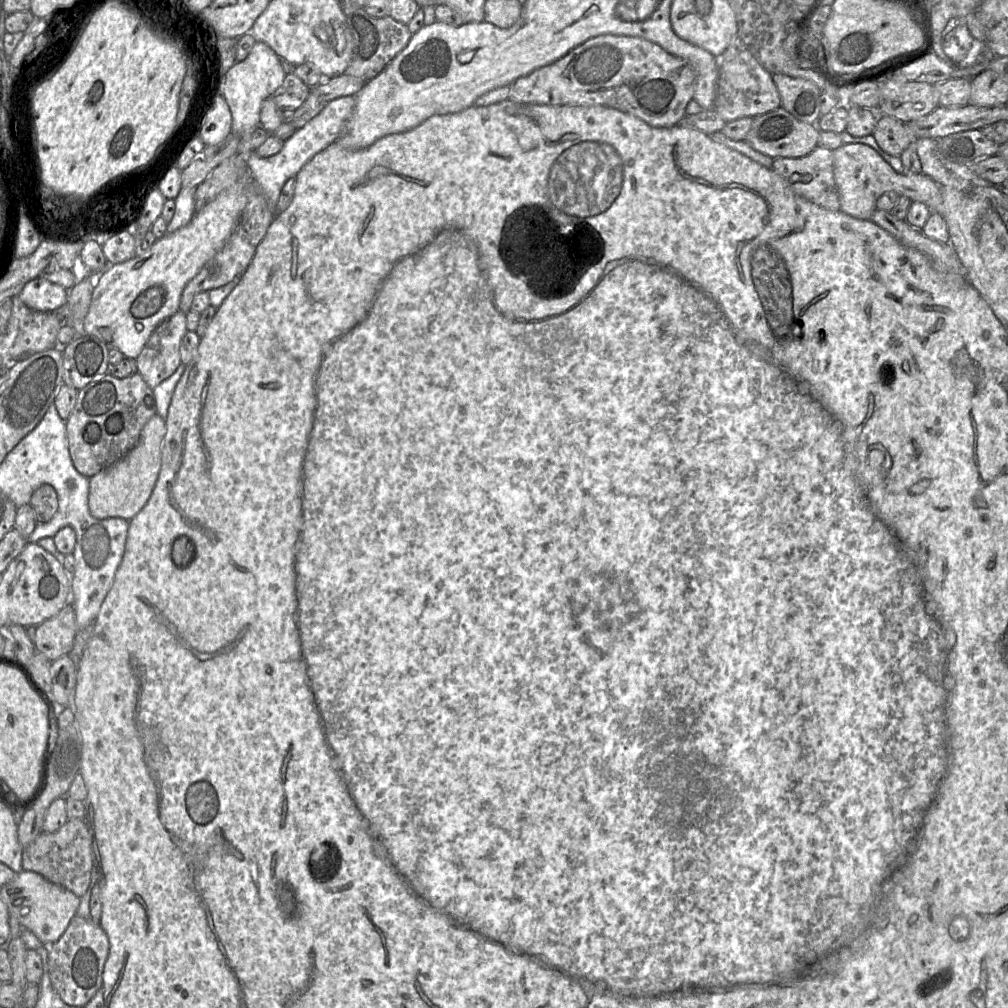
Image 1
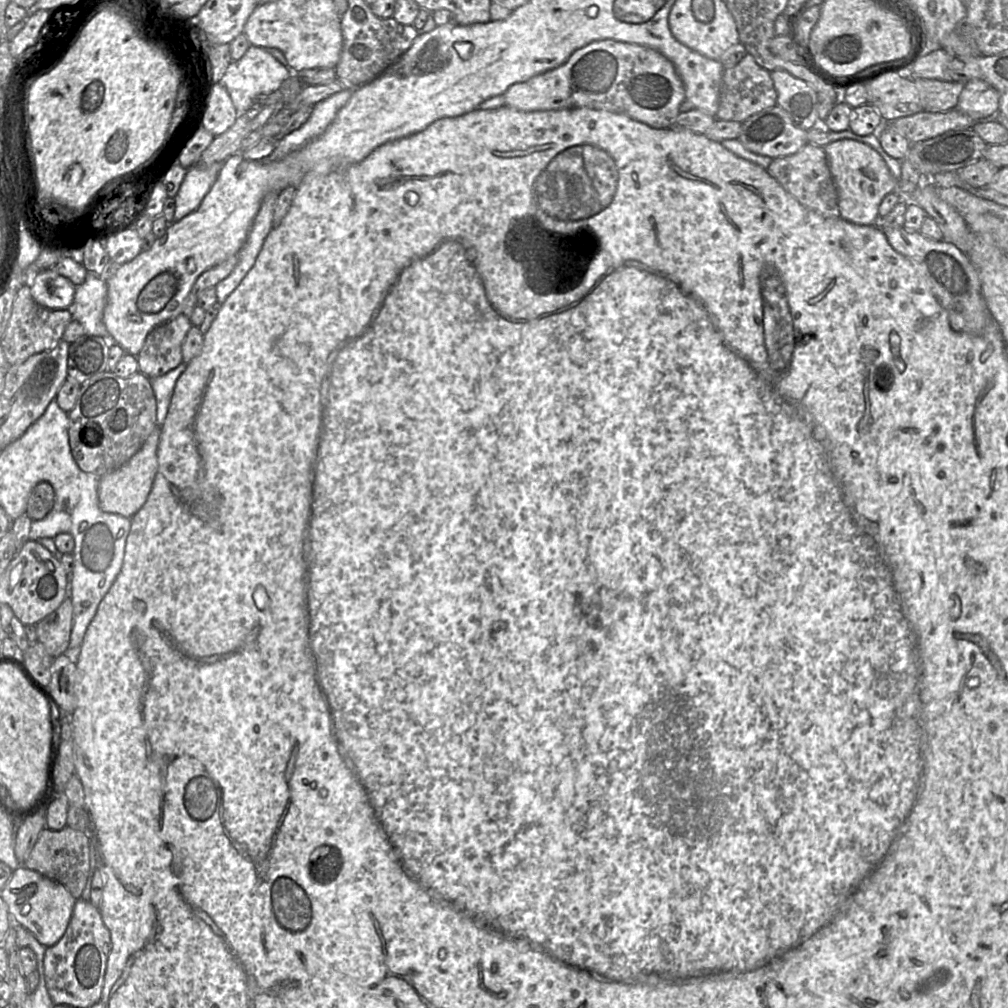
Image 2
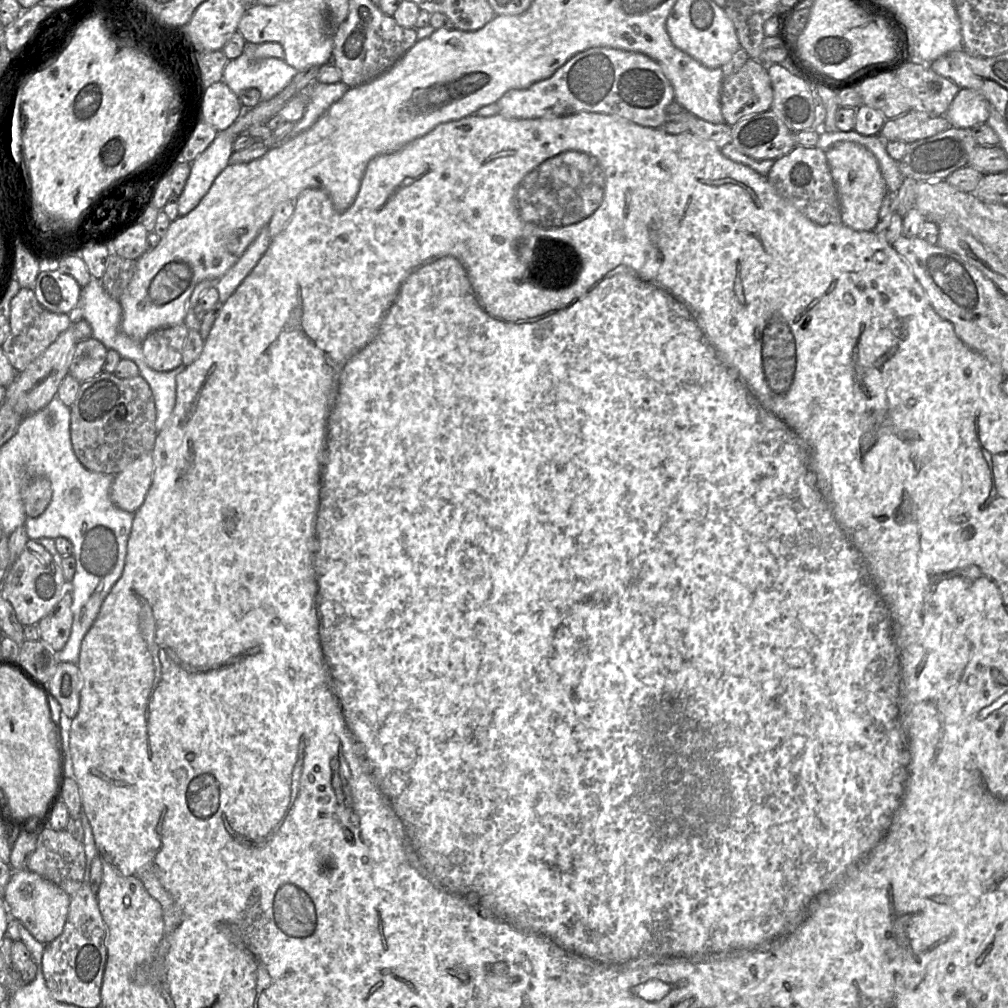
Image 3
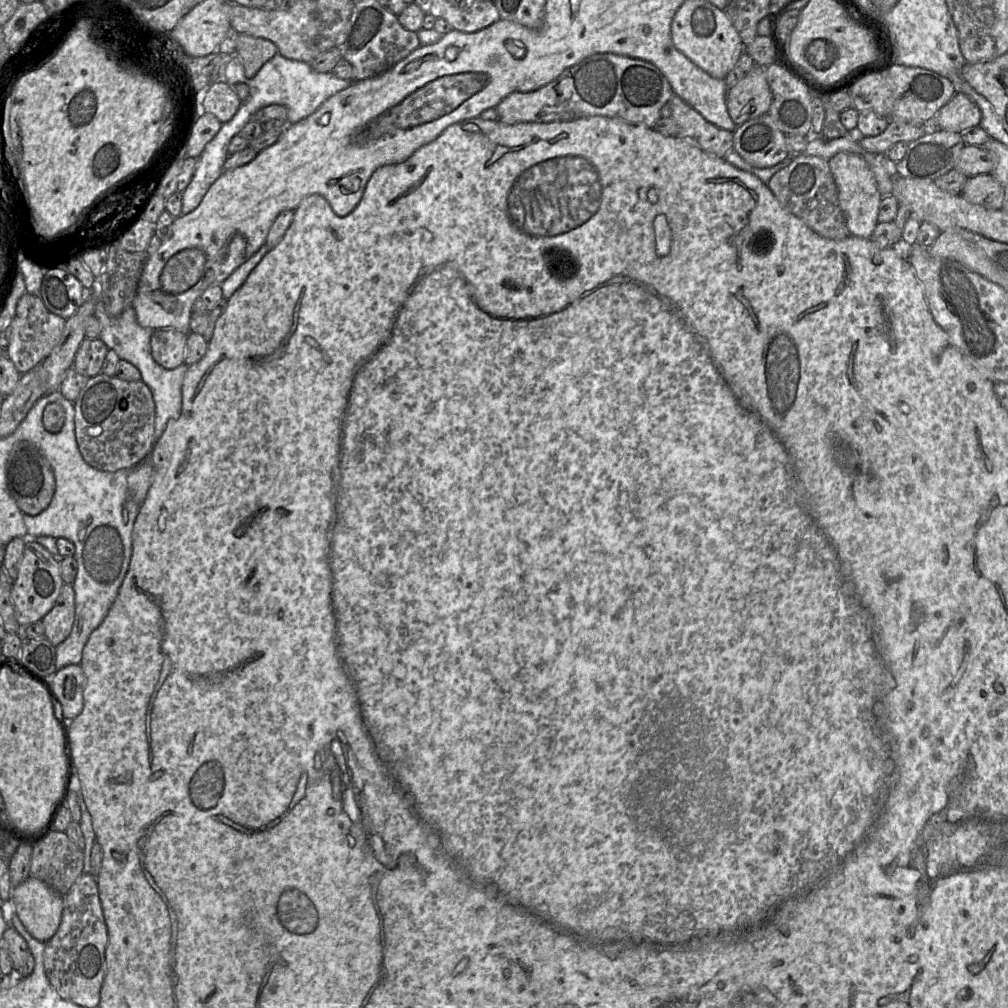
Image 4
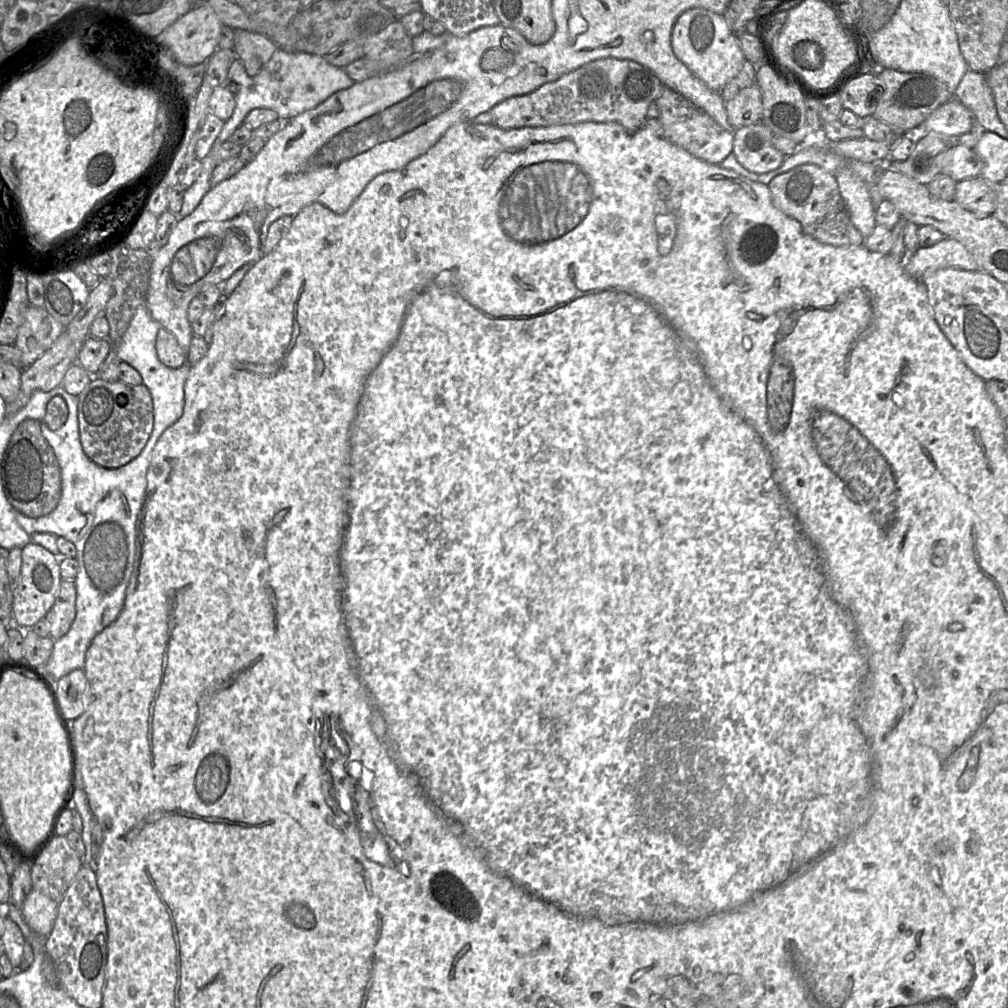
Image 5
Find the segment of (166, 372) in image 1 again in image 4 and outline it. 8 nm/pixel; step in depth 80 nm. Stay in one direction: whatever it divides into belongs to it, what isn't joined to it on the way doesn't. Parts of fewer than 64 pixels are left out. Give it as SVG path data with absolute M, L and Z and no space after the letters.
M175 328L155 329L150 338L153 359L165 369L175 369L185 364L188 334Z

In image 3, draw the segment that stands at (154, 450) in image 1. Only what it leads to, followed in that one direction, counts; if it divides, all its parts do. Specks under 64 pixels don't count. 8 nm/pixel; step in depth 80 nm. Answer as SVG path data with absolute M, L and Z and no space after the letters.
M149 451L114 476L110 489L112 502L126 512L137 512L145 501L153 478L153 451Z

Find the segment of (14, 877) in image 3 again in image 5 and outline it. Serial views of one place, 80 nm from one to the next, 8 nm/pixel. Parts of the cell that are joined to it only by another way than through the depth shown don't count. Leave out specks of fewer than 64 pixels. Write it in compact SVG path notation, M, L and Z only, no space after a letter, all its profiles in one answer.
M33 888L20 909L29 928L39 936L48 937L55 924L58 905L59 903Z

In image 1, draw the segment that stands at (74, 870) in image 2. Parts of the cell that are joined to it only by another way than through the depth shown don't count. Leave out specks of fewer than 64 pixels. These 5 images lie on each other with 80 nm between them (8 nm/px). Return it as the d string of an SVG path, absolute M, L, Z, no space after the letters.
M68 819L57 831L42 831L33 841L23 848L22 868L40 874L51 883L83 896L91 882L93 870L91 835L86 819Z

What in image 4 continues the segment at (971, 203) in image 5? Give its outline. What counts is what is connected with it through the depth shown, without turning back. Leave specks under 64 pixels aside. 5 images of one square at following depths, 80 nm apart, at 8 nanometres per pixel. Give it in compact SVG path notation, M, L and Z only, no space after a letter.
M980 174L967 179L961 195L970 203L987 209L1002 209L1004 189L991 174Z

